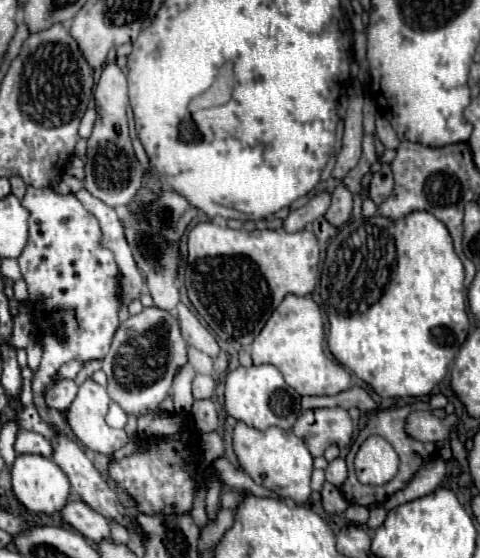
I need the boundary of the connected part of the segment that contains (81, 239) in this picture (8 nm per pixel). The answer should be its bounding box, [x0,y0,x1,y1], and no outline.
[17,186,119,394]

